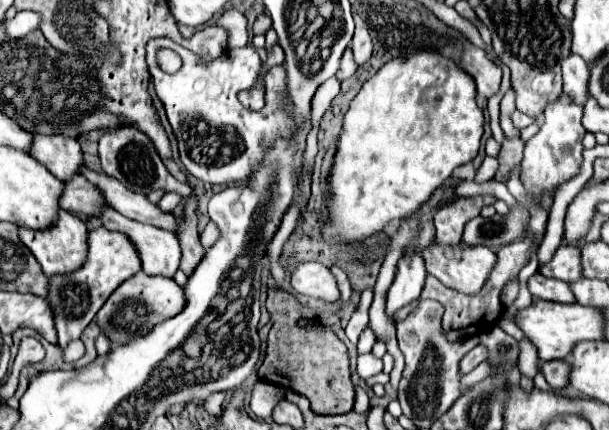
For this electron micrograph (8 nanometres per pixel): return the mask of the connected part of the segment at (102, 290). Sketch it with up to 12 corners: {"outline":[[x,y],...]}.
{"outline":[[88,234],[86,264],[50,278],[58,344],[80,338],[142,270],[126,234]]}

